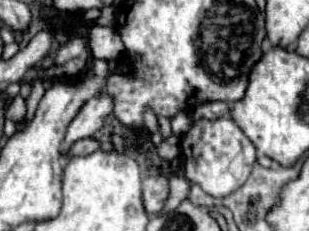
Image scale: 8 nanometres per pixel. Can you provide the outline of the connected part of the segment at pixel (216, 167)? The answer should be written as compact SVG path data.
M225 116L215 120L191 120L187 134L181 138L181 156L185 160L185 178L193 184L199 184L207 194L215 198L229 196L241 184L245 184L257 160L255 144L241 132L241 128L233 120Z

